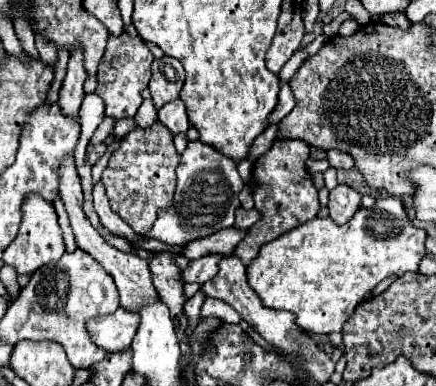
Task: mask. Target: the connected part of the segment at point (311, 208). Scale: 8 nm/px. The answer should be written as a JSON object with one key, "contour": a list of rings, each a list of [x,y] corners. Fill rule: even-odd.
{"contour":[[[276,139],[272,149],[264,153],[260,159],[256,159],[252,167],[252,193],[254,193],[254,207],[262,213],[260,221],[250,227],[246,239],[236,247],[234,255],[242,259],[242,263],[248,267],[250,261],[258,255],[260,247],[278,235],[286,233],[310,219],[316,217],[320,203],[318,203],[318,189],[312,183],[312,177],[306,169],[310,147],[296,139]]]}

